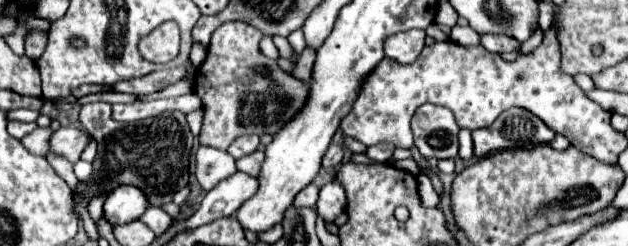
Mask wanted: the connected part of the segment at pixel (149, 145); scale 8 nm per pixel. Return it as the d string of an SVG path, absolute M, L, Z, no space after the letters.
M89 102L81 106L79 122L97 140L99 154L93 162L95 182L91 186L79 182L77 190L73 192L73 198L77 198L77 194L93 198L99 192L109 194L115 186L135 184L147 194L151 206L165 206L167 202L171 202L175 172L187 172L189 154L193 146L193 134L187 126L183 112L169 110L153 118L123 124L111 118L111 104Z

